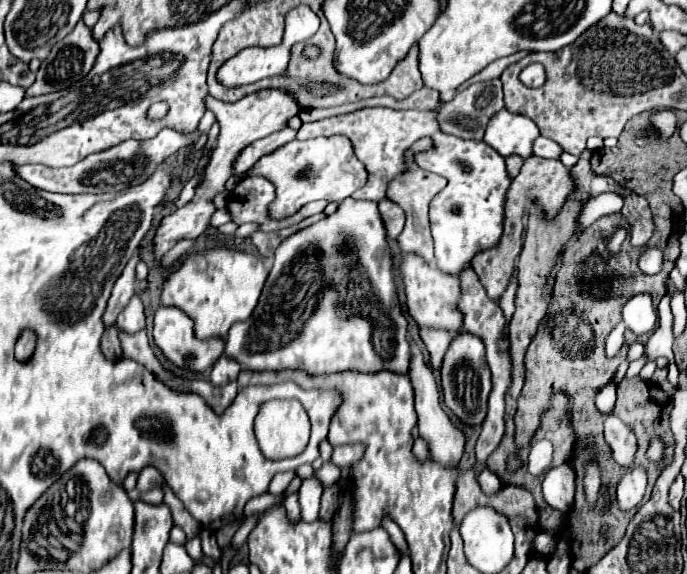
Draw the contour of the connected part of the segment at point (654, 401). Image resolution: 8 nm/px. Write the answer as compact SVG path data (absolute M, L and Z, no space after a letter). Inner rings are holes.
M630 378L630 380L622 380L620 386L618 386L618 400L616 400L616 406L612 410L612 414L616 414L626 426L632 428L632 432L636 434L638 438L638 452L634 456L634 462L636 466L642 466L646 472L648 472L648 488L646 488L646 494L644 494L644 502L650 498L650 492L652 492L652 486L654 486L654 480L658 478L660 474L660 462L652 462L648 460L646 456L646 450L650 446L650 440L658 434L662 434L662 428L660 428L660 412L664 412L666 408L670 408L670 402L668 402L668 396L660 390L660 388L654 388L650 386L648 382L644 382L642 378Z

